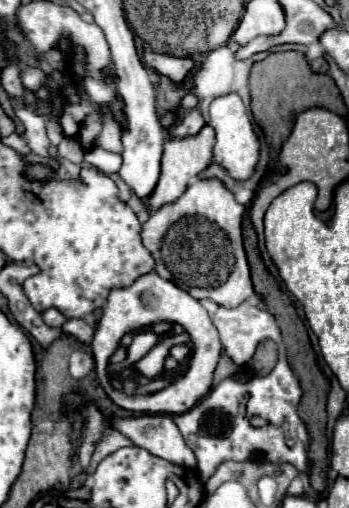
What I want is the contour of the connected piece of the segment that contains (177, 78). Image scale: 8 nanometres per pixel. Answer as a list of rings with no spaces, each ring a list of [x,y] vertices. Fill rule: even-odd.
[[[152,50],[144,52],[144,62],[148,66],[152,66],[158,74],[170,78],[174,84],[182,84],[184,78],[188,76],[188,72],[194,68],[192,58],[176,58],[176,56],[158,54],[158,52],[152,52]]]

